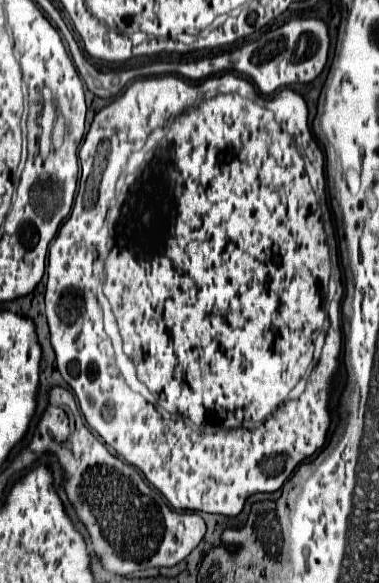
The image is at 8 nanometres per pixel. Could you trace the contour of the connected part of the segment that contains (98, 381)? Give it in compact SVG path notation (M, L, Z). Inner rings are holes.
M227 71L227 72L224 72L224 73L222 73L222 74L220 74L220 75L212 75L212 76L210 76L210 77L208 77L208 78L207 78L207 79L206 79L206 80L204 80L204 81L203 81L203 83L199 83L199 85L191 85L191 83L183 83L183 81L185 81L185 79L181 79L181 77L177 77L177 75L158 75L158 76L152 76L152 77L147 77L147 78L141 78L141 79L138 79L138 80L136 80L136 81L133 81L133 83L131 83L131 85L129 85L129 87L127 87L127 89L125 89L125 93L123 93L123 95L121 95L121 97L117 97L117 99L115 99L115 101L113 101L113 103L109 103L109 105L107 105L107 107L103 107L103 109L101 109L101 111L99 111L99 113L97 113L97 115L95 115L95 119L93 119L93 123L91 123L91 127L89 127L89 133L87 133L87 135L85 135L85 141L83 141L83 145L81 145L81 149L79 149L79 163L81 163L81 171L83 171L83 175L81 175L81 185L79 185L79 191L77 191L77 195L75 195L75 203L73 203L73 211L71 211L71 217L69 217L69 219L67 219L67 221L65 221L65 223L63 223L63 225L61 225L61 229L59 229L59 233L57 233L57 237L55 237L55 239L53 239L53 241L51 241L51 245L49 245L49 263L47 263L47 285L45 285L45 315L47 315L47 323L49 323L49 333L51 333L51 345L53 345L53 351L55 351L55 357L57 357L57 369L59 369L59 373L61 373L61 377L63 377L63 379L65 379L65 383L67 383L67 385L69 385L69 387L71 387L71 389L73 389L73 393L75 393L75 397L77 397L77 403L79 403L79 409L81 409L81 413L83 413L83 415L85 415L85 421L87 421L87 425L89 425L89 427L91 427L91 429L93 429L93 431L97 431L97 433L99 433L99 437L101 437L101 439L103 439L103 441L105 441L105 443L107 443L107 445L109 445L109 447L113 447L113 449L115 449L115 453L117 453L117 455L119 455L119 457L121 457L121 459L123 459L123 461L125 461L125 463L129 463L129 465L133 465L133 467L137 467L137 469L139 469L139 471L141 471L141 473L143 473L143 475L145 475L145 479L147 479L147 481L149 481L149 483L151 483L151 485L153 485L153 487L155 487L155 489L159 489L159 491L161 491L161 493L163 493L163 495L165 495L165 499L167 499L167 501L168 501L168 503L169 503L169 505L170 505L170 506L171 506L171 507L173 507L173 509L174 509L174 510L177 510L177 511L203 511L203 513L217 513L217 515L225 515L225 517L235 517L235 515L239 515L239 513L241 513L241 511L243 511L243 505L245 505L245 501L247 501L247 499L249 499L249 497L251 497L251 495L255 495L255 493L275 493L275 491L279 491L279 489L281 489L281 487L283 487L283 483L285 483L285 481L287 481L287 479L289 479L289 477L291 477L291 475L293 475L293 471L295 471L295 469L297 469L297 467L299 467L299 465L301 465L301 463L303 463L303 461L305 461L305 459L309 459L309 457L313 457L313 455L315 455L315 453L317 453L317 451L321 451L321 447L323 447L323 445L325 445L325 439L327 439L327 431L329 431L329 425L331 425L331 411L329 411L329 399L331 399L331 385L333 385L333 379L335 379L335 377L337 377L337 373L339 373L339 355L341 355L341 315L339 315L339 303L341 303L341 297L339 297L339 295L335 295L335 293L336 293L336 290L337 290L337 282L336 282L336 281L335 281L335 280L332 280L332 279L331 279L331 280L330 280L330 281L329 281L329 277L331 277L331 259L329 259L329 247L327 247L327 241L325 241L325 231L323 231L323 223L321 223L321 207L319 207L319 203L317 203L317 197L315 197L315 191L313 191L313 187L287 187L287 185L285 185L285 183L287 183L287 179L289 179L289 173L295 173L295 171L297 171L297 173L299 173L299 171L301 171L301 167L303 167L303 161L299 161L299 159L297 159L297 161L295 161L295 151L293 151L293 145L295 145L295 149L317 149L317 143L315 143L315 139L313 139L313 133L311 133L311 129L309 129L309 121L307 121L307 119L309 119L309 111L307 111L307 103L305 103L305 99L303 99L303 97L301 97L301 95L299 95L299 93L297 93L297 92L295 92L295 91L292 91L292 90L291 90L291 89L289 89L289 88L285 88L285 89L283 89L283 90L281 90L281 91L279 91L279 92L278 92L278 93L277 93L277 94L276 94L276 95L275 95L275 96L274 96L274 97L273 97L273 98L271 98L271 99L267 99L267 97L263 97L263 95L260 95L260 94L259 94L259 92L258 92L258 91L257 91L257 88L256 88L256 87L254 87L254 85L253 85L253 84L252 84L252 82L251 82L251 81L250 81L250 80L248 80L248 79L246 79L246 78L244 78L244 77L242 77L242 76L239 76L239 75L237 75L237 74L236 74L236 73L234 73L234 72L233 72L233 71ZM287 114L293 114L293 129L287 129L287 125L286 125L286 123L287 123ZM102 284L103 284L103 293L105 293L105 297L107 297L107 299L109 299L109 303L107 303L107 299L105 299L105 297L103 297L103 295L101 295L101 293L99 293L99 301L97 301L97 291L99 291L99 287L101 287L101 286L102 286ZM325 291L327 291L327 295L326 295L326 300L331 300L331 299L332 299L332 298L333 298L333 297L334 297L334 295L335 295L335 299L333 299L333 303L331 303L331 313L329 313L329 319L331 319L331 329L329 329L329 333L327 333L327 337L325 337L325 347L323 347L323 353L321 353L321 359L319 359L319 363L317 363L317 367L315 367L315 371L313 371L313 373L311 373L311 377L309 377L309 383L307 383L307 389L305 389L305 393L303 393L303 395L301 395L301 397L299 397L299 399L297 399L297 401L287 401L287 395L289 395L289 391L291 391L291 389L293 389L293 387L295 387L295 385L297 385L297 381L299 381L299 379L301 379L301 377L303 377L303 375L305 375L305 371L307 371L307 367L309 367L309 365L311 365L311 361L313 361L313 351L315 351L315 339L317 339L317 337L319 337L319 333L321 333L321 329L323 329L323 323L325 323L325 317L327 317L327 311L325 311L325 307L323 307L323 299L325 299ZM247 419L249 419L249 421L255 421L255 423L259 423L259 421L263 421L263 419L267 419L267 421L265 421L265 423L263 423L263 425L261 425L261 427L257 427L257 429L253 429L253 431L249 431L249 429L245 429L245 427L241 427L241 423L243 423L243 421L247 421Z

